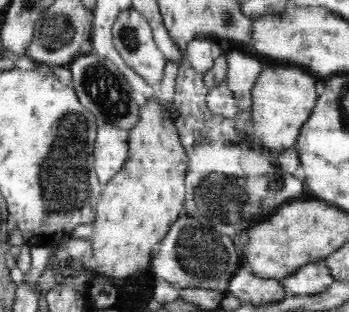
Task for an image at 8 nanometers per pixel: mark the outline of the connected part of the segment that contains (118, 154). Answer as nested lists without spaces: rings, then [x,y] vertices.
[[[105,122],[96,125],[94,148],[95,171],[98,180],[106,184],[127,159],[128,132]]]

